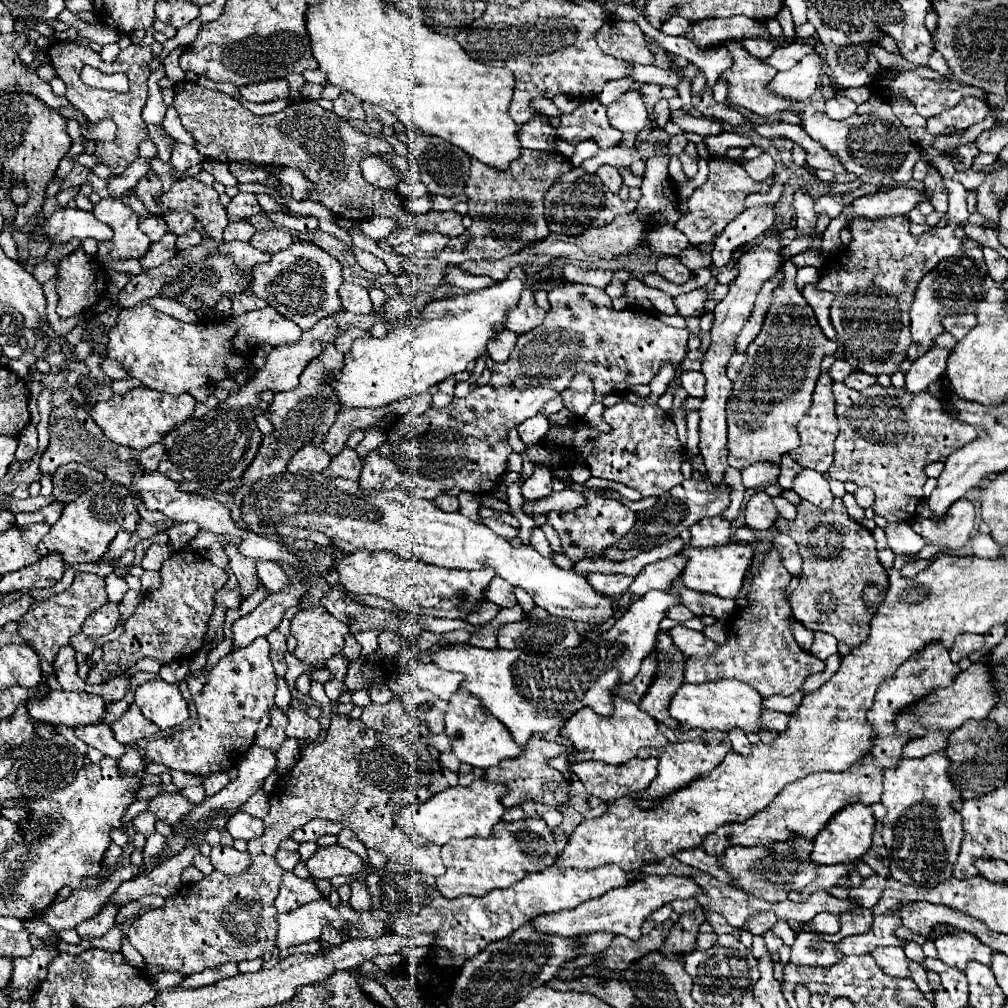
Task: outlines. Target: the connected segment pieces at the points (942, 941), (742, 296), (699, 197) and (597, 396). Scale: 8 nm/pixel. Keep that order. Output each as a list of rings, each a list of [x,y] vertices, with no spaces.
[[[960,928],[938,934],[934,938],[934,944],[938,958],[948,966],[964,970],[970,960],[978,960],[990,966],[992,950],[986,944],[980,944],[980,940],[976,940],[976,936],[972,936],[970,932],[960,932]]]
[[[772,230],[770,234],[766,234],[766,238],[758,246],[744,250],[742,256],[734,264],[734,270],[738,270],[738,276],[728,284],[728,294],[716,304],[716,308],[712,312],[714,314],[714,322],[712,322],[712,330],[710,330],[712,342],[710,342],[710,348],[702,360],[702,374],[706,376],[706,396],[702,398],[702,406],[700,406],[700,418],[702,418],[700,420],[700,454],[704,456],[706,474],[714,484],[720,484],[720,480],[724,478],[724,472],[728,468],[728,462],[726,462],[726,456],[728,456],[726,402],[732,392],[732,380],[728,380],[728,376],[726,376],[726,364],[734,352],[734,342],[736,342],[742,326],[750,318],[750,312],[754,308],[754,300],[756,300],[760,288],[764,286],[764,282],[772,280],[772,276],[776,276],[776,272],[782,270],[782,264],[784,264],[782,250],[784,250],[782,232],[778,232],[778,230]]]
[[[710,158],[708,166],[710,166],[708,180],[700,188],[696,188],[694,194],[690,196],[690,202],[688,202],[690,214],[686,214],[684,218],[680,218],[676,222],[676,228],[692,244],[712,244],[716,240],[716,236],[722,232],[722,228],[728,222],[732,222],[744,210],[744,200],[746,200],[748,194],[752,194],[752,192],[768,192],[770,190],[768,182],[752,180],[740,164]]]
[[[566,282],[552,288],[552,292],[548,292],[548,300],[552,308],[546,320],[534,330],[518,336],[512,356],[508,362],[496,364],[492,368],[492,378],[486,386],[474,388],[466,398],[454,398],[440,410],[428,408],[422,416],[406,414],[394,422],[388,430],[386,442],[364,458],[362,474],[358,480],[360,486],[366,490],[402,488],[414,498],[426,500],[434,500],[448,488],[460,488],[474,494],[490,494],[498,488],[498,478],[506,472],[506,458],[512,452],[508,444],[508,432],[522,424],[526,418],[536,416],[548,400],[556,398],[564,388],[568,388],[576,372],[588,372],[594,384],[594,400],[602,402],[608,394],[622,394],[636,384],[648,384],[666,362],[678,368],[688,354],[690,332],[686,328],[680,330],[666,326],[654,314],[648,314],[640,308],[626,308],[618,312],[614,310],[612,300],[605,290],[588,284]]]

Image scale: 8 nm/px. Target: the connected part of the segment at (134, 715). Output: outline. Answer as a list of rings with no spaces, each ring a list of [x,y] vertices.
[[[134,702],[122,714],[120,720],[110,724],[110,728],[120,744],[132,744],[140,738],[152,738],[154,734],[160,732],[160,728],[156,728],[156,724],[152,724],[148,718],[142,716],[140,708],[136,708]]]

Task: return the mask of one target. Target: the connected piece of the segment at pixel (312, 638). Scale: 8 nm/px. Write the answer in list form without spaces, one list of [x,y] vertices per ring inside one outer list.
[[[326,608],[300,610],[290,622],[292,636],[296,638],[294,656],[306,664],[320,664],[340,654],[344,638],[350,634],[348,626],[336,620]]]

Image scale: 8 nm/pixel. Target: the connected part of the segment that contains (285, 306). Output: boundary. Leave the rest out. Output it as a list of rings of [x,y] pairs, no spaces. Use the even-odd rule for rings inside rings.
[[[298,240],[286,250],[272,254],[268,264],[254,268],[252,292],[254,296],[266,300],[284,318],[298,324],[302,330],[310,330],[318,320],[340,312],[338,288],[342,284],[342,264],[338,264],[320,246],[308,240]]]

